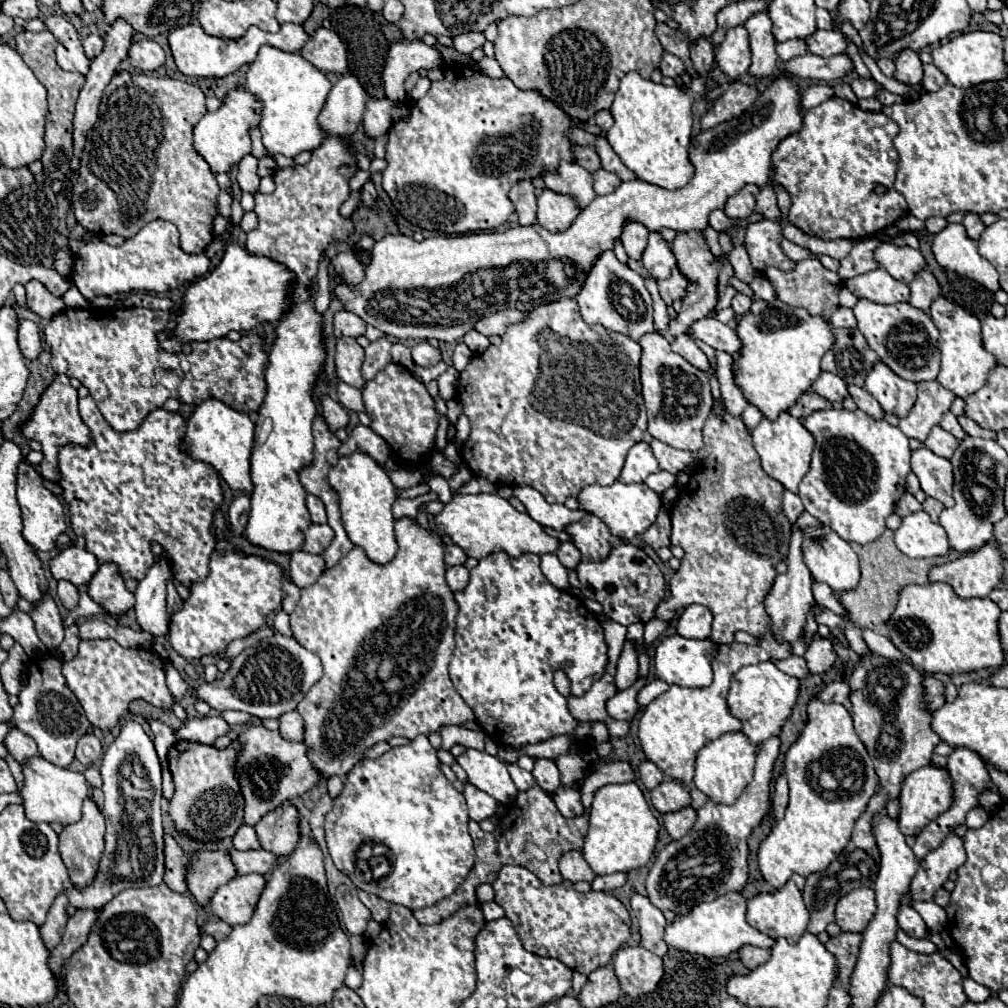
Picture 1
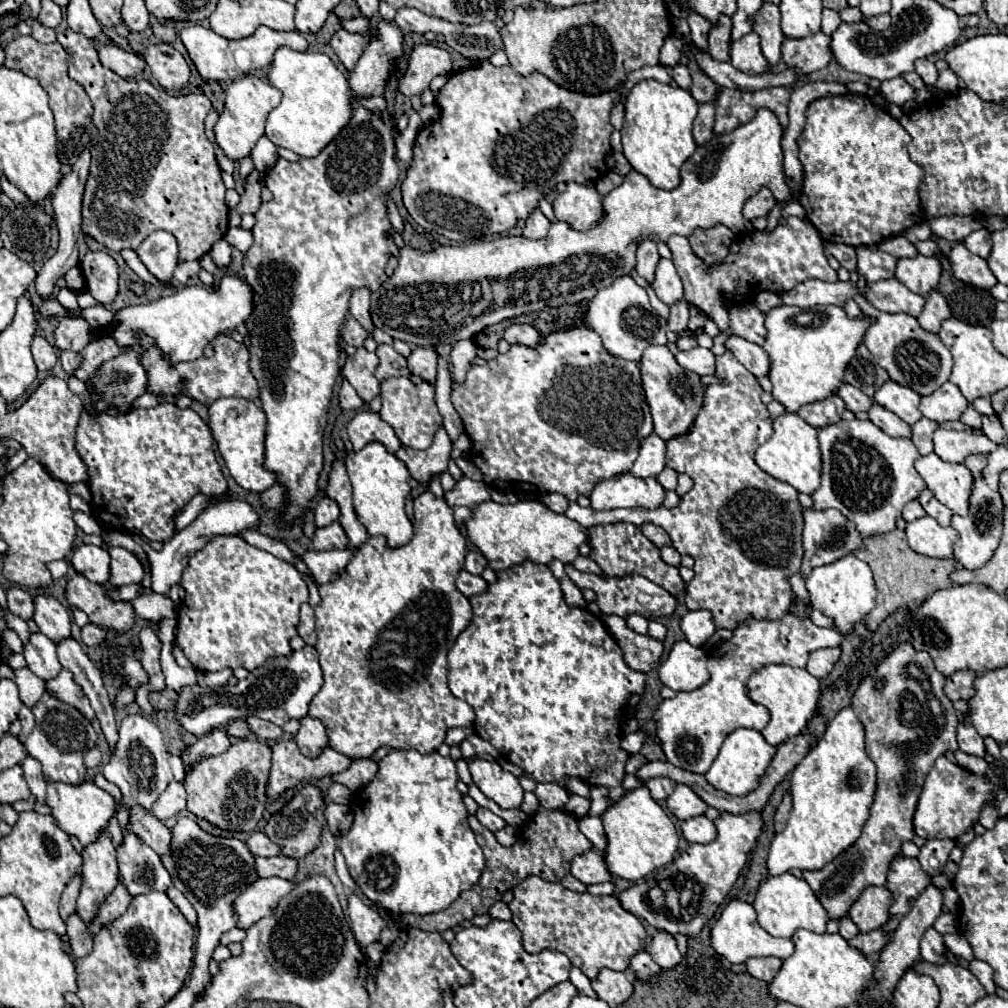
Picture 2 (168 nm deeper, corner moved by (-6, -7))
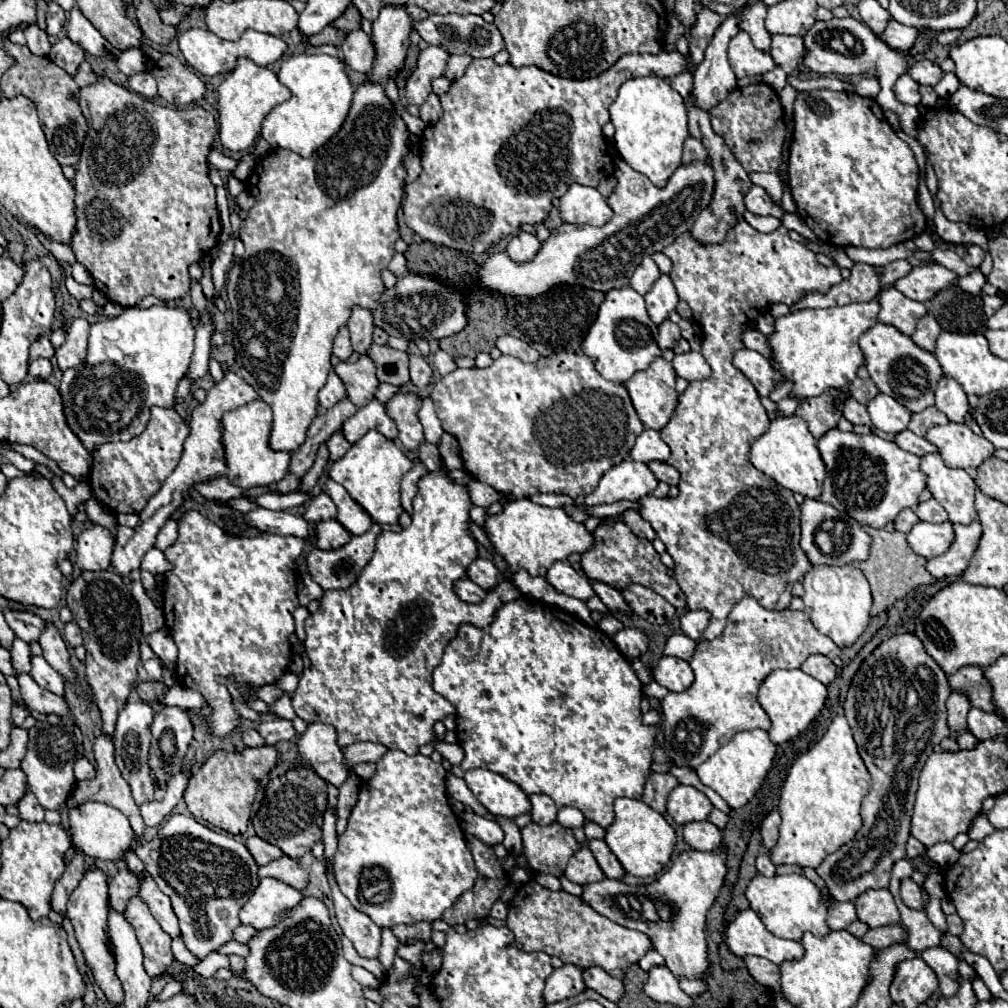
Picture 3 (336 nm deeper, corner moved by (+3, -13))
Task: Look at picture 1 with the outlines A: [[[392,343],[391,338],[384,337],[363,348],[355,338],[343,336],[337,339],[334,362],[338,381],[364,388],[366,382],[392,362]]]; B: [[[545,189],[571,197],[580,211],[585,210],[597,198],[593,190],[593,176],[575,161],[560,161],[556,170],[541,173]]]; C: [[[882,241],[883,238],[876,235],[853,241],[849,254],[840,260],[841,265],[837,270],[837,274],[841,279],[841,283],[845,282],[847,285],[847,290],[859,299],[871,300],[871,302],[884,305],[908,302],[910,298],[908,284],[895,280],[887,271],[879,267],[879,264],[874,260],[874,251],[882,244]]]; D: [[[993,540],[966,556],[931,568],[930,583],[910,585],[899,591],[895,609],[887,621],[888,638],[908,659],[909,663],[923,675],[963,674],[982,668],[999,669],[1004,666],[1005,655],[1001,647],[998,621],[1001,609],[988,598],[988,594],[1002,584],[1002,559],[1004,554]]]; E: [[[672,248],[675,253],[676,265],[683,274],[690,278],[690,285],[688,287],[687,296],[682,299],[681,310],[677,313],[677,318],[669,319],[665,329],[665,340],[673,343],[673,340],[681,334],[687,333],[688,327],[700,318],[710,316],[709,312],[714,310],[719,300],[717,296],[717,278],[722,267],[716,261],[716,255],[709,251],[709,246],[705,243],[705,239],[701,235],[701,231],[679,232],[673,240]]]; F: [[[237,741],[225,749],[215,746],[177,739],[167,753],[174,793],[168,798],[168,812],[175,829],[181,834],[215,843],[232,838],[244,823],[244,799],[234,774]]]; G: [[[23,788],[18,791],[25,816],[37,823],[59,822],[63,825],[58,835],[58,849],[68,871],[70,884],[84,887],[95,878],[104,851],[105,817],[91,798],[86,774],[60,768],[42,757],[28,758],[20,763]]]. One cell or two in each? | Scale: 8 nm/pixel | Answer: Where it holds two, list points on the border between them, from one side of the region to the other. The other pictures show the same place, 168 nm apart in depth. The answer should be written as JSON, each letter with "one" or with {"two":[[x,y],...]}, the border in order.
{"A":{"two":[[364,348],[360,373],[366,381]]},"B":"one","C":{"two":[[879,267],[855,275],[845,282]]},"D":{"two":[[930,583],[936,581],[944,582],[959,597],[965,599],[968,597],[987,597]]},"E":"one","F":"one","G":{"two":[[90,796],[82,804],[80,817],[76,821],[63,825]]}}

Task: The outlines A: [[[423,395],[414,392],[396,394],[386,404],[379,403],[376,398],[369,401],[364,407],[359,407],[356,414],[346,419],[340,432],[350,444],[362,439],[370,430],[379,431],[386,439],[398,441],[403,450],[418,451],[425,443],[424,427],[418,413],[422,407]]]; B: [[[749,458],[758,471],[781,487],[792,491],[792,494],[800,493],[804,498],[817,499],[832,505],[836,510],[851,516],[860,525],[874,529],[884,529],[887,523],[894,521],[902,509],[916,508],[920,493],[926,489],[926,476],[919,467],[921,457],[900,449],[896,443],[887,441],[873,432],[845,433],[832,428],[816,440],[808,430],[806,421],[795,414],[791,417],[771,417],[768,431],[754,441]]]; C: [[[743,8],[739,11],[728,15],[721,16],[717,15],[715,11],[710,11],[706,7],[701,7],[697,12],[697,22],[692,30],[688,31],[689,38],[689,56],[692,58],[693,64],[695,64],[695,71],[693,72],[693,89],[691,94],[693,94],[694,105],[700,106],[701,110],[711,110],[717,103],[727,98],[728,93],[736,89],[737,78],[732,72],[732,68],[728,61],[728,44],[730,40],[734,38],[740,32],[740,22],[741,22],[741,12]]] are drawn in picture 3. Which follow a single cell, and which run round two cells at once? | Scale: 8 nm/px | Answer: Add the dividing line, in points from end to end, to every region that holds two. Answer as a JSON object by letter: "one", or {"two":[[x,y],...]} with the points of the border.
{"A":{"two":[[385,404],[386,414],[397,429],[397,440]]},"B":{"two":[[817,440],[817,451],[825,469],[822,487],[817,498]]},"C":{"two":[[724,17],[708,43],[703,59],[695,66]]}}

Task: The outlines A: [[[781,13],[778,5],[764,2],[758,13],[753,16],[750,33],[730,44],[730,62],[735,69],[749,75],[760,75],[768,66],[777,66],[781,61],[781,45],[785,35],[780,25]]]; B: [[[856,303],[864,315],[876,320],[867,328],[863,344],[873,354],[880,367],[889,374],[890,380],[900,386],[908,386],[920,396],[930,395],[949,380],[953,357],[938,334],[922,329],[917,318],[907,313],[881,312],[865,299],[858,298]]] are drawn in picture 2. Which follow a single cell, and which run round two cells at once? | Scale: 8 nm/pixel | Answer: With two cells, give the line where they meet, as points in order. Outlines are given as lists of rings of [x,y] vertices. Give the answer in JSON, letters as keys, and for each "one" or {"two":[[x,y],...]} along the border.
{"A":{"two":[[751,30],[759,38],[760,49],[768,65]]},"B":"one"}

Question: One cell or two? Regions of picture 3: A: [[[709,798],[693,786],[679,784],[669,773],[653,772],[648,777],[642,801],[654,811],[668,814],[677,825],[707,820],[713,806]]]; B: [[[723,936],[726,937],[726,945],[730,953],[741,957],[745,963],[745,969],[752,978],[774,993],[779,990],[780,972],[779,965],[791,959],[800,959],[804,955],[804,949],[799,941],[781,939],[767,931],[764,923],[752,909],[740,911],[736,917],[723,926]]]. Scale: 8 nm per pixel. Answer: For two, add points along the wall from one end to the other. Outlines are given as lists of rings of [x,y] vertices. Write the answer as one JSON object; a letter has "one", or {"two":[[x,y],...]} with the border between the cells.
{"A":{"two":[[679,784],[666,797],[665,813]]},"B":{"two":[[743,958],[748,954],[763,956],[778,966]]}}

